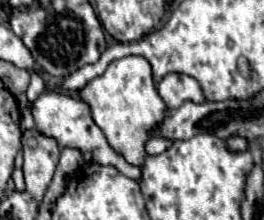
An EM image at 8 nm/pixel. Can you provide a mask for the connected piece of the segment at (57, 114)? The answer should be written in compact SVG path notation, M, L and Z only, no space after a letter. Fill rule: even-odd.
M51 91L51 93L43 93L39 95L39 99L31 105L33 109L33 117L35 117L35 127L49 135L49 137L55 137L59 141L61 147L77 147L81 153L83 153L83 159L85 161L95 161L95 163L103 163L103 165L115 165L123 175L127 175L129 179L135 179L139 181L141 179L141 167L135 167L135 165L129 165L121 155L117 155L103 131L97 127L97 123L93 123L93 117L91 117L91 111L89 111L89 105L77 97L71 97L67 93L57 93L57 91Z

